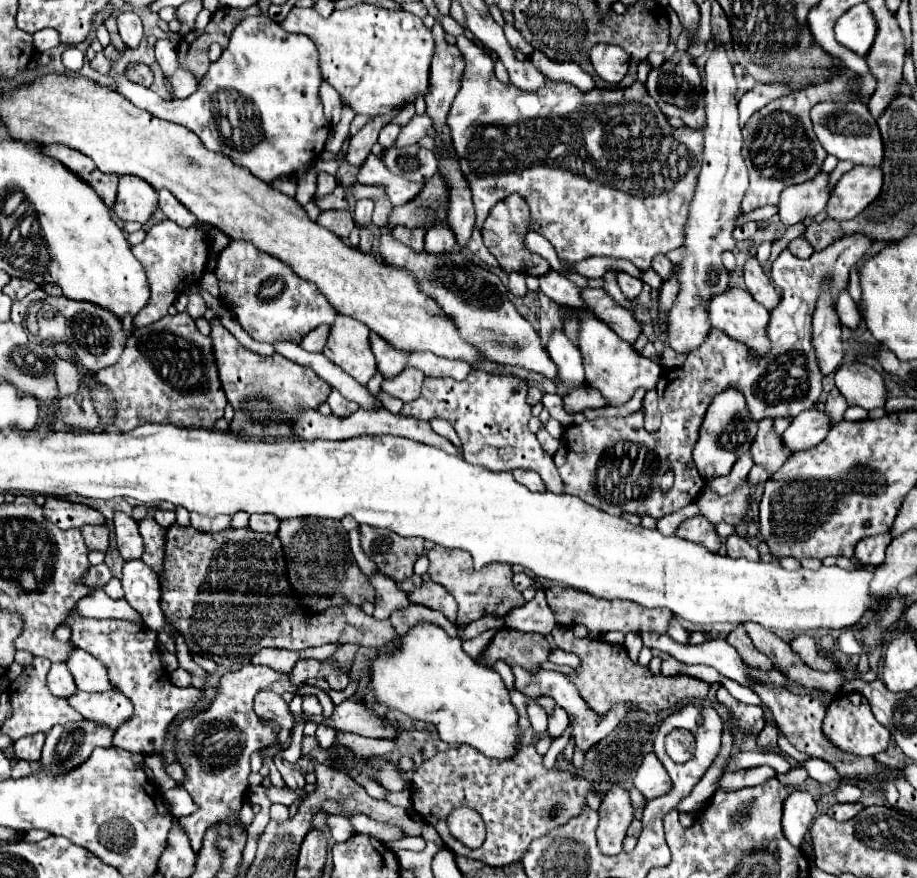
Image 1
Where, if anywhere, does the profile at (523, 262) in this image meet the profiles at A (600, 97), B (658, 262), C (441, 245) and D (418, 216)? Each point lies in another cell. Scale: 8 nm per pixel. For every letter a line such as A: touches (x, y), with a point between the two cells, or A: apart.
A: touches (503, 199)
B: apart
C: apart
D: apart

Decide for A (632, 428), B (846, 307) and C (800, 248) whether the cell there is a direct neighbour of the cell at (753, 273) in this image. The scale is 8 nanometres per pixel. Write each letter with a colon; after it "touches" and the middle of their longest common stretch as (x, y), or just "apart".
A: touches (777, 288)
B: apart
C: apart

